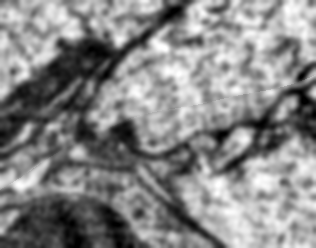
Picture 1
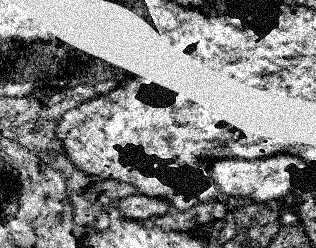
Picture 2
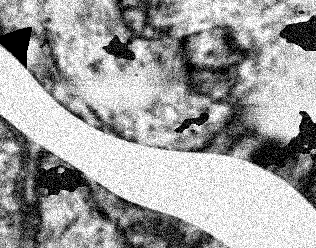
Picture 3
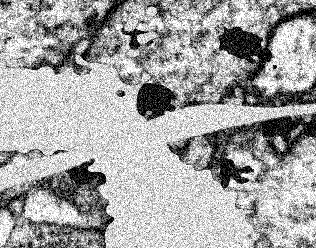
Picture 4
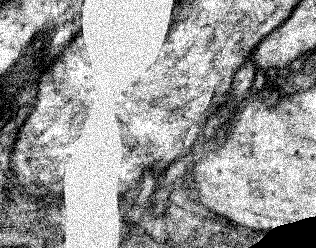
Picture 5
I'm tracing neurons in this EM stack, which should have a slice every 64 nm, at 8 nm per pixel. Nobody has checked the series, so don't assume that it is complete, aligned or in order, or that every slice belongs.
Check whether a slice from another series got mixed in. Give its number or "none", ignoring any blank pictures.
none

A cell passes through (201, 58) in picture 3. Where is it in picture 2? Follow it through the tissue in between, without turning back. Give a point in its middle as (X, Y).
(143, 207)

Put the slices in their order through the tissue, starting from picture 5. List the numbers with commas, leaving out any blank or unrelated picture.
5, 2, 1, 4, 3

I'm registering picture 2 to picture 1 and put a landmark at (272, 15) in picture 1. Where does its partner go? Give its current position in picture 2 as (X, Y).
(293, 56)

